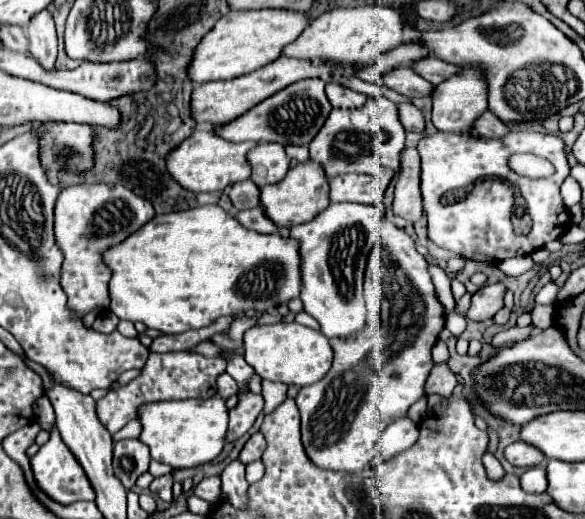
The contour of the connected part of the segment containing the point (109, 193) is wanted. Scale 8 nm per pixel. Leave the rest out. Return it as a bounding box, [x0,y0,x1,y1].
[55,185,153,317]

